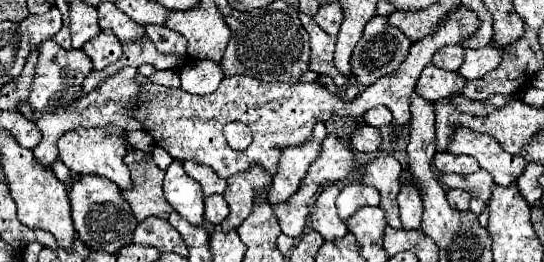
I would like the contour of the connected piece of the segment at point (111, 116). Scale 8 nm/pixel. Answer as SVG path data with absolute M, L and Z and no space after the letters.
M122 68L116 76L110 76L108 80L100 82L92 92L88 92L84 98L76 100L70 108L66 110L58 110L54 114L46 114L44 118L40 118L36 122L38 130L42 132L42 140L40 144L32 150L34 158L40 166L44 168L52 168L52 164L58 160L58 148L56 142L58 138L78 126L104 126L104 124L112 124L112 126L120 126L122 130L140 130L142 124L140 120L134 120L132 110L136 108L138 96L140 96L140 84L134 80L138 74L136 68Z

